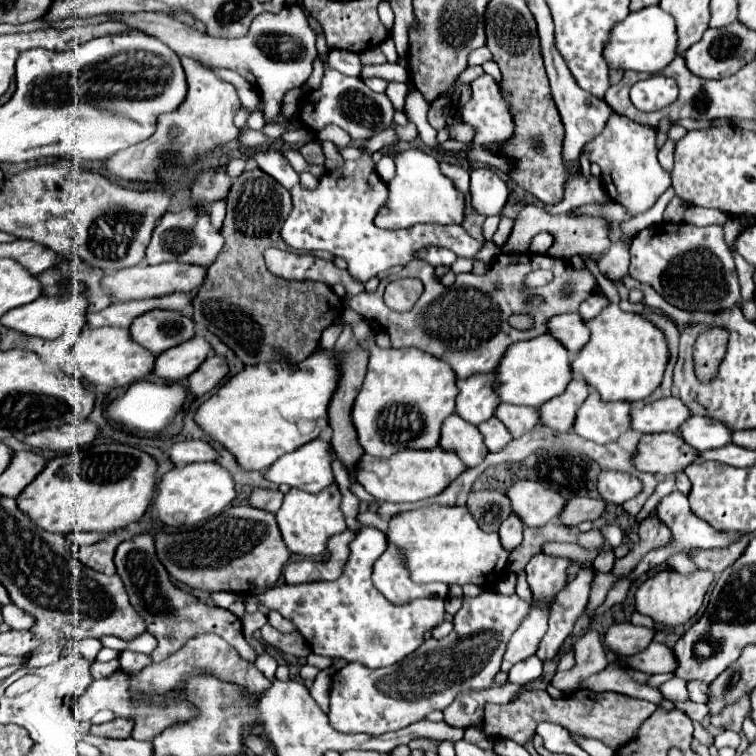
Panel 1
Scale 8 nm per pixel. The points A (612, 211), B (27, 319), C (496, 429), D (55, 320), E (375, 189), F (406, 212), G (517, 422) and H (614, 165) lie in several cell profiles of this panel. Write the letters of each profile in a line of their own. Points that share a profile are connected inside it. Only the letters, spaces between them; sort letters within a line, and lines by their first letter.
A
B D
C
E
F
G
H

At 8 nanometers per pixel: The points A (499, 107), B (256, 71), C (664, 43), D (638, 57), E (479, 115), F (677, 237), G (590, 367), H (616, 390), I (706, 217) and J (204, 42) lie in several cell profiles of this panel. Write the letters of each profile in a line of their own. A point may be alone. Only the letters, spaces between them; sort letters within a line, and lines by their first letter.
A E
B J
C D
F
G H
I

